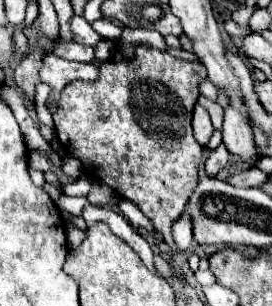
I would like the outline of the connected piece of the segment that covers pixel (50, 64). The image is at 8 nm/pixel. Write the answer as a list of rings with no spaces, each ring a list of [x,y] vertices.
[[[45,55],[43,65],[39,69],[39,77],[43,83],[51,85],[52,93],[46,101],[46,105],[56,107],[59,101],[59,93],[61,89],[75,81],[75,79],[83,79],[83,81],[95,81],[97,79],[97,65],[91,63],[75,63],[75,61],[65,61],[59,59],[55,55]]]

